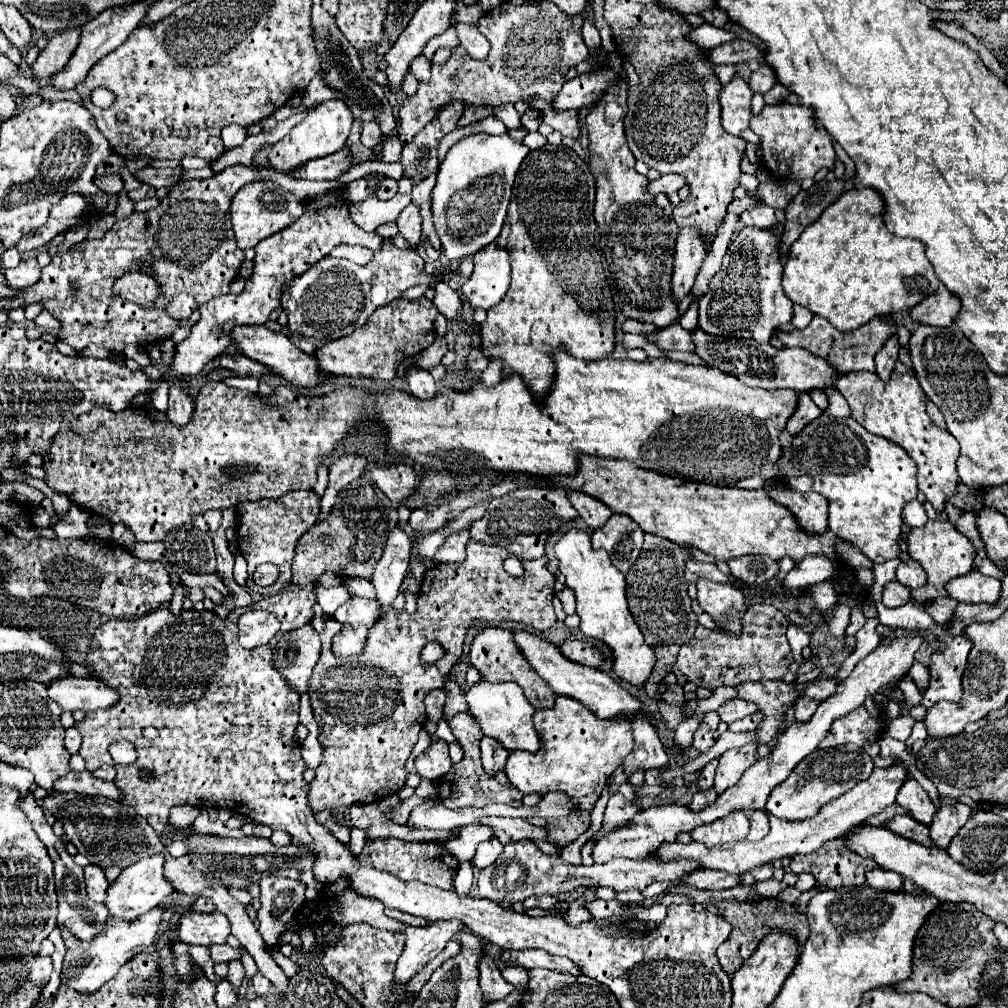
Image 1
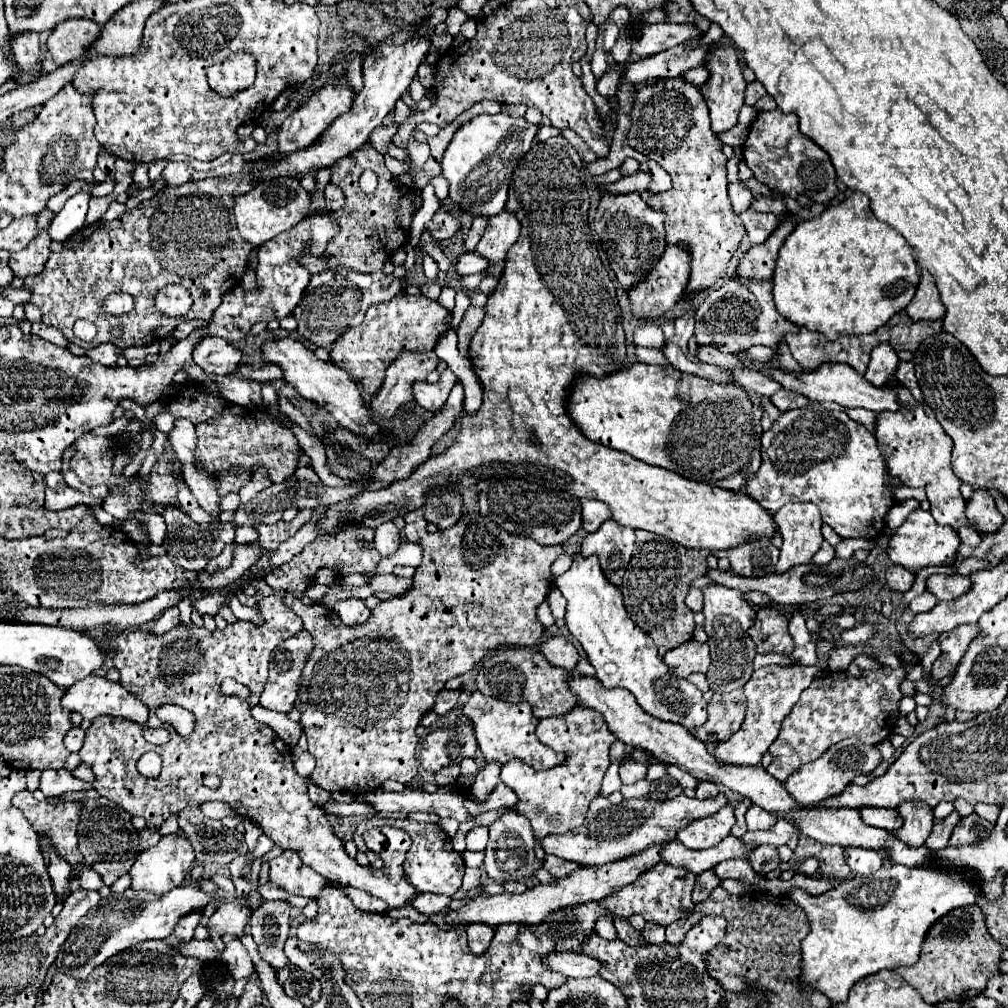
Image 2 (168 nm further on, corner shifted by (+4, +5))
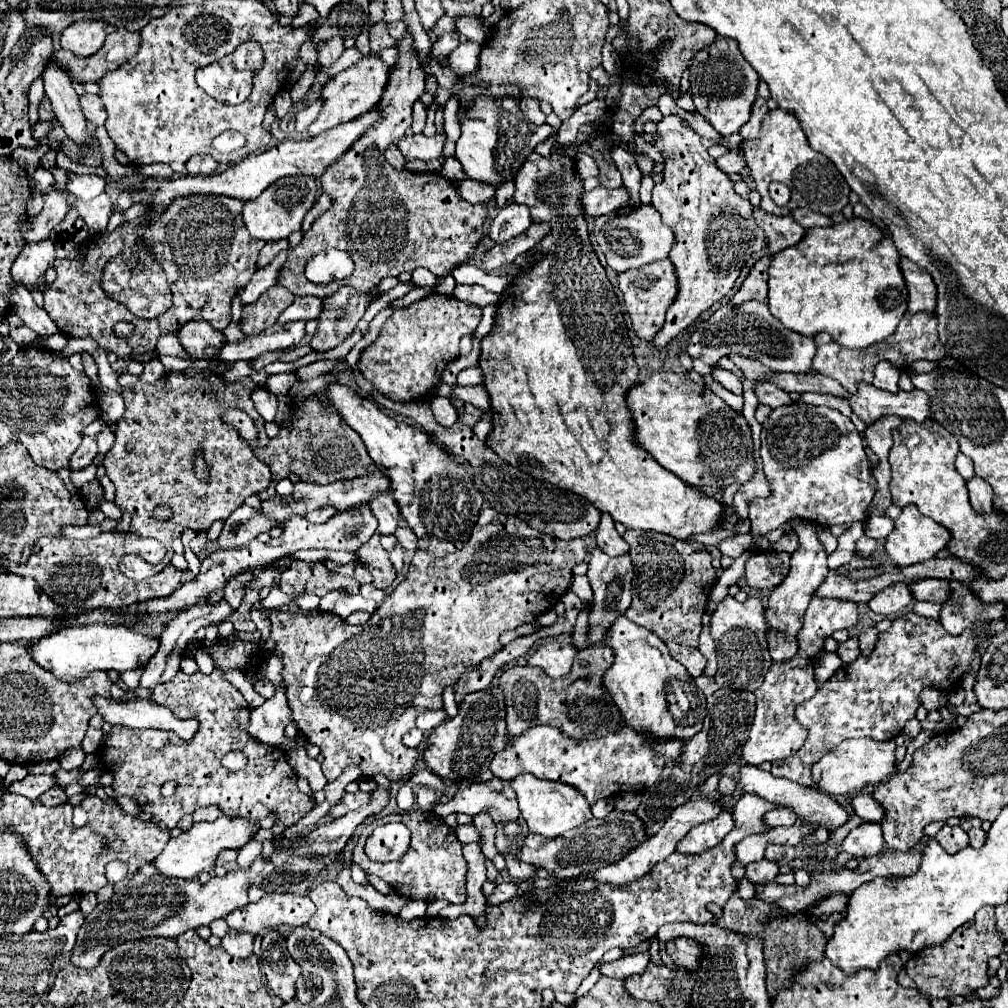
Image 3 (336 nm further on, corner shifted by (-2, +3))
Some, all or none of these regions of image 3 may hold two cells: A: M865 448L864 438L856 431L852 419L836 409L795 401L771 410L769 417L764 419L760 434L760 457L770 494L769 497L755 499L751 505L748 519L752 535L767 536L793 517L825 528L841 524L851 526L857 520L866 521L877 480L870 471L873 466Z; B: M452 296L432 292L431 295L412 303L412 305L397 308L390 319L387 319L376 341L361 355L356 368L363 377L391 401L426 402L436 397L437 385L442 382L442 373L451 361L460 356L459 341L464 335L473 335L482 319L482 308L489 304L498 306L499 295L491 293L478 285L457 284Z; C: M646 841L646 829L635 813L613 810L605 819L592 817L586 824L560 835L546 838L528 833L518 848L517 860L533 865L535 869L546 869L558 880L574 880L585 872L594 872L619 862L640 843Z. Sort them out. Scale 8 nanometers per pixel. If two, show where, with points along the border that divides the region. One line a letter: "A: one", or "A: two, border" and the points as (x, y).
A: one
B: two, border (452, 296), (476, 303), (482, 307)
C: one

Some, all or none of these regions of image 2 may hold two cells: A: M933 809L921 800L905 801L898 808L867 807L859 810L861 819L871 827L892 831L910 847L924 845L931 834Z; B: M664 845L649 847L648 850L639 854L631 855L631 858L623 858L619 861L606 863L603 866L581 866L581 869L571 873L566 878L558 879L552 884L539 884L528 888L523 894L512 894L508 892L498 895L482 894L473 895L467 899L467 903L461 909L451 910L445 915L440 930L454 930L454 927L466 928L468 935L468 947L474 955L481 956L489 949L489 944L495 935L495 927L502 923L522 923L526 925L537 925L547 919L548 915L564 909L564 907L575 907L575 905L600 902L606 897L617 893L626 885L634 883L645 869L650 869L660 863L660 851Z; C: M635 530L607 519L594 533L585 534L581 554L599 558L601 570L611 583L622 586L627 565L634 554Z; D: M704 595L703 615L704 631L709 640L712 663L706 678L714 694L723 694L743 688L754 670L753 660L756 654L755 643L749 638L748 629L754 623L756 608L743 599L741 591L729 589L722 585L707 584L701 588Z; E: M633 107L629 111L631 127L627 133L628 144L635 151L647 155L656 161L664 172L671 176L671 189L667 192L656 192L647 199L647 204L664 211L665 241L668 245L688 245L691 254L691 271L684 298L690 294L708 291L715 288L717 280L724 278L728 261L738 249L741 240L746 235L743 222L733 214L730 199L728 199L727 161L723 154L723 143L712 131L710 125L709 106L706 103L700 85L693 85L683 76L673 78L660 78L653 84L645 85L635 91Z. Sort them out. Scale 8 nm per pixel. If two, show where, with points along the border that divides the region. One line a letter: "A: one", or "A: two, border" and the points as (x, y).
A: two, border (897, 808), (896, 810), (902, 818), (902, 824), (897, 830), (892, 831)
B: two, border (465, 927), (472, 922), (482, 922), (494, 927)
C: one
D: one
E: one

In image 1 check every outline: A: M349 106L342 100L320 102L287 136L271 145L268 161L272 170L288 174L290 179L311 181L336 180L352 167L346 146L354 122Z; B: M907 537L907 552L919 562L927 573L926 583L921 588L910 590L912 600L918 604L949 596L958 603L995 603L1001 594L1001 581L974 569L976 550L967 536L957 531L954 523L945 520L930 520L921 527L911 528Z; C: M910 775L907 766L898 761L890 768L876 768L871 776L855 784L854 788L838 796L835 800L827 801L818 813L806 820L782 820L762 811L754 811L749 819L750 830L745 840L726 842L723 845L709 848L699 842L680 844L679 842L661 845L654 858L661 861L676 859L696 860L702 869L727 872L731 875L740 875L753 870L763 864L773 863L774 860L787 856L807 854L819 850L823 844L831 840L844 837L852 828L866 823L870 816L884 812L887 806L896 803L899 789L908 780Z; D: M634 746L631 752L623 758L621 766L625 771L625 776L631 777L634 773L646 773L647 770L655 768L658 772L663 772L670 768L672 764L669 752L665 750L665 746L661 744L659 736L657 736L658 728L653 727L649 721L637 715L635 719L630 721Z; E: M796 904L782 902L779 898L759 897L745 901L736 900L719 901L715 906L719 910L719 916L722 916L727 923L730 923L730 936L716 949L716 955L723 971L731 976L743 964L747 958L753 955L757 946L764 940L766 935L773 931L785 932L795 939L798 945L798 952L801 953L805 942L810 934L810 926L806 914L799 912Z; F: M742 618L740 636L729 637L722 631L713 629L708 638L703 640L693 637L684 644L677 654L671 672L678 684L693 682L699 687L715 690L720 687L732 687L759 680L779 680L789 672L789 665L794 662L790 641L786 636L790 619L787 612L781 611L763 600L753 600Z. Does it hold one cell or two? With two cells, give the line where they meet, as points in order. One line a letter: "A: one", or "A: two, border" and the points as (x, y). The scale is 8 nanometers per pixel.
A: two, border (343, 146), (341, 149), (328, 155), (308, 159), (300, 166), (286, 173)
B: two, border (973, 569), (957, 575), (945, 585), (945, 591), (948, 595)
C: two, border (769, 815), (768, 832), (753, 842), (746, 839)
D: one
E: one
F: one

